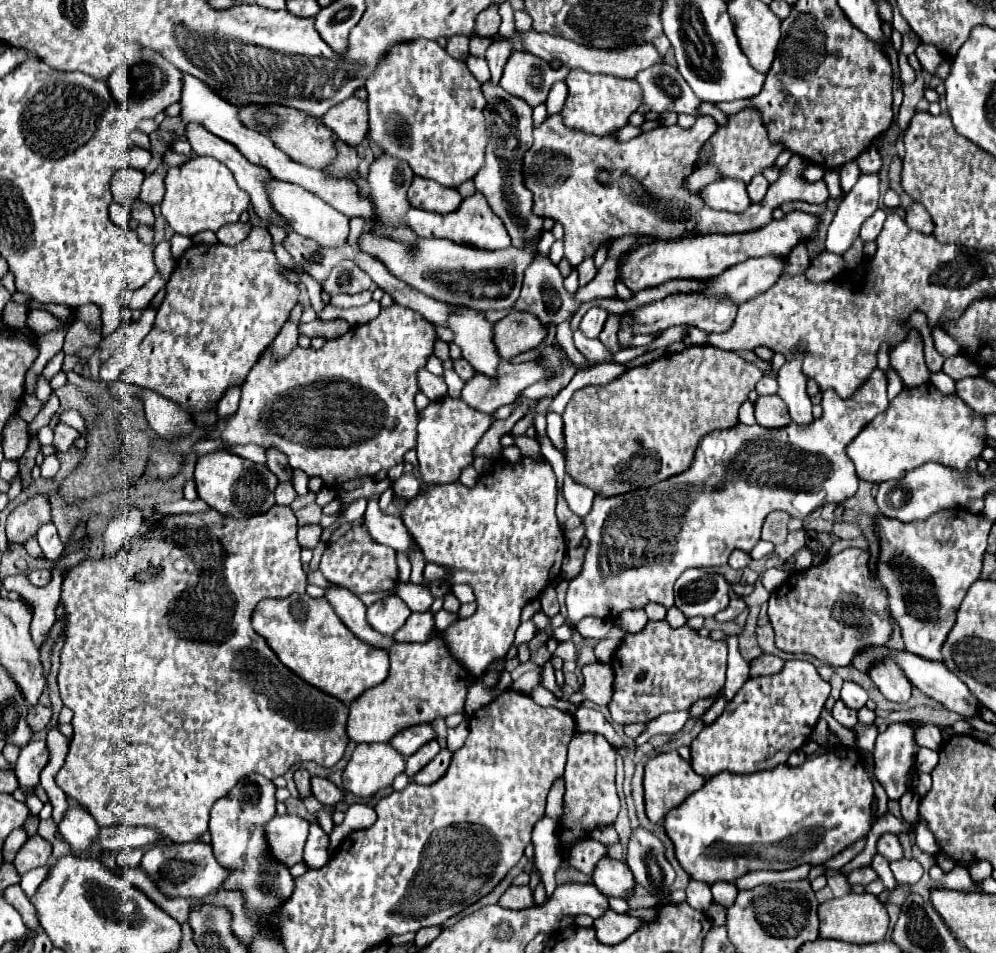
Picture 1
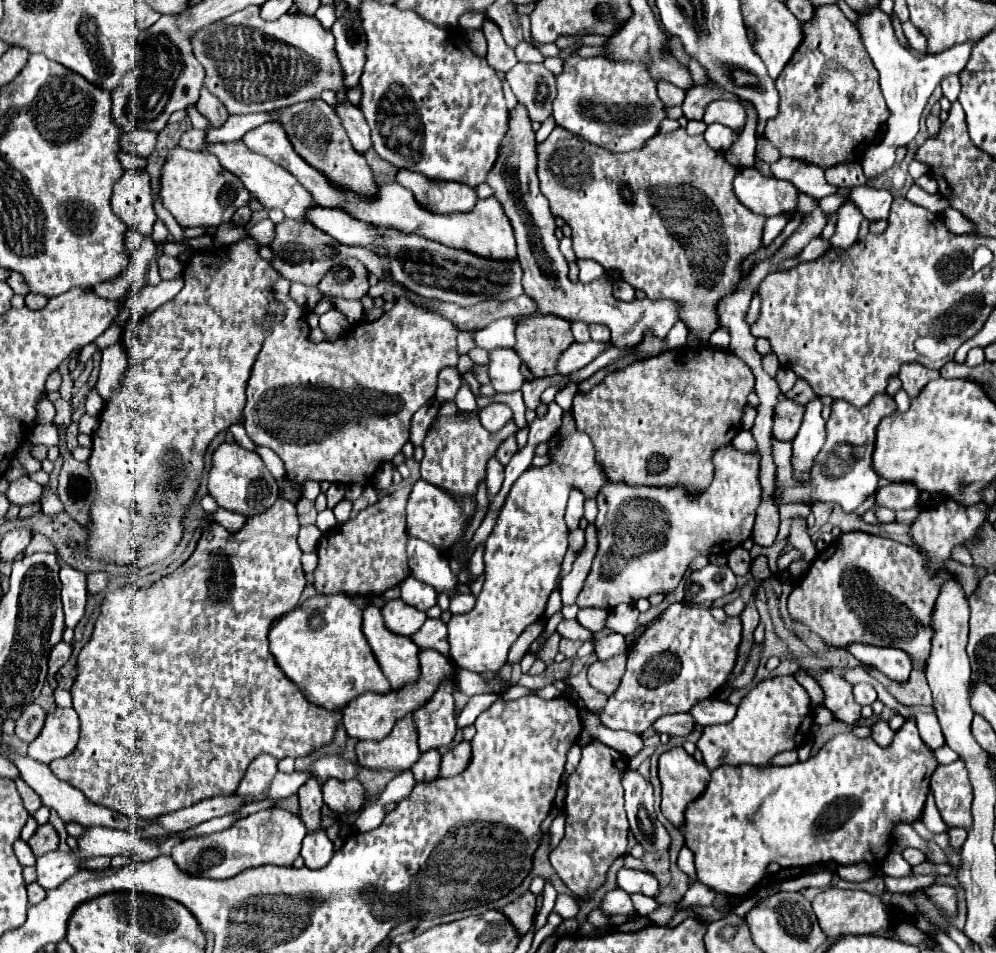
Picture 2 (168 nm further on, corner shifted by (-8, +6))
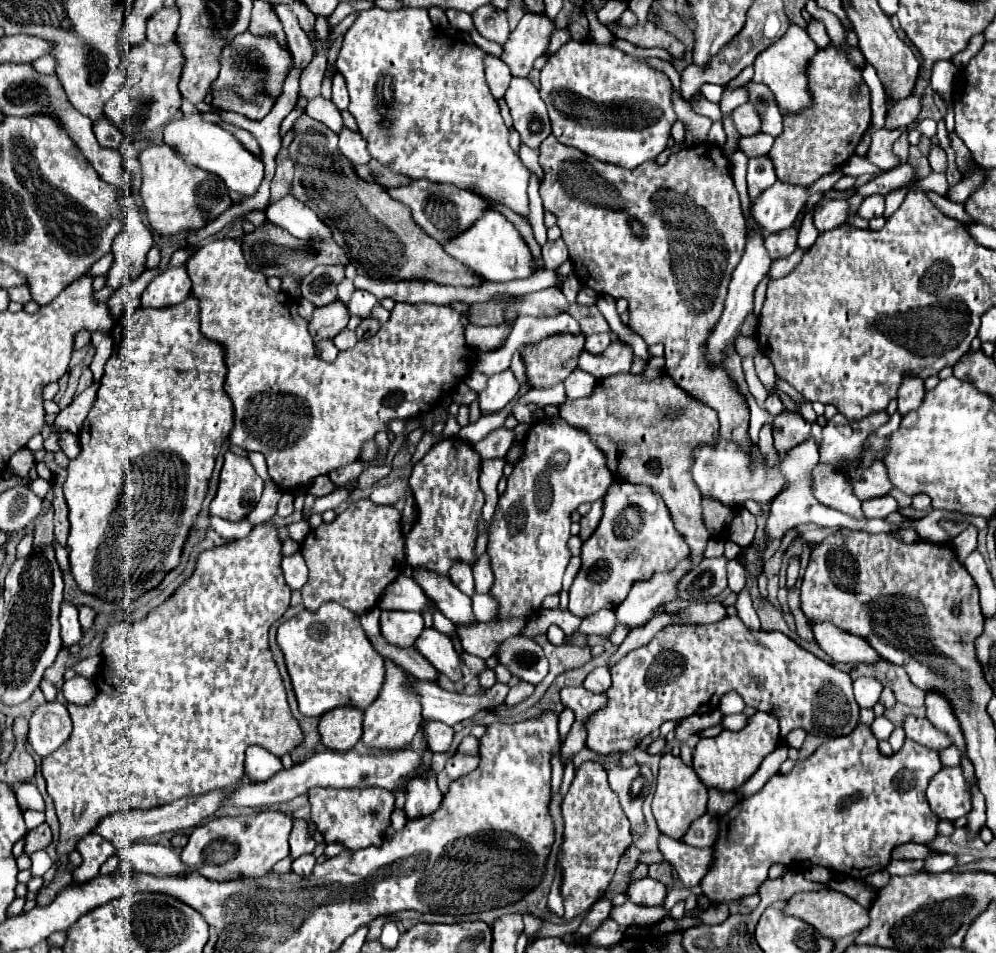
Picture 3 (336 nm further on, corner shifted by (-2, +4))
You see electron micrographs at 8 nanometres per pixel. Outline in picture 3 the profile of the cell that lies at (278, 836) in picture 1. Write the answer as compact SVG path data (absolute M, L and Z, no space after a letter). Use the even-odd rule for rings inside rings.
M267 811L257 815L219 817L207 825L199 825L189 835L189 843L181 851L181 861L189 871L195 871L207 879L229 881L237 877L261 877L273 869L273 865L289 857L289 833L291 817L281 811Z

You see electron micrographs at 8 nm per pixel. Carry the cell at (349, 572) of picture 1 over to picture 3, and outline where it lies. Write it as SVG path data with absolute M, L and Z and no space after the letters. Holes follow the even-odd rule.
M369 499L355 501L333 523L311 529L301 543L301 555L309 567L309 579L301 589L305 609L315 611L325 601L337 601L355 615L363 615L377 605L383 589L407 567L401 513L393 505L375 505Z

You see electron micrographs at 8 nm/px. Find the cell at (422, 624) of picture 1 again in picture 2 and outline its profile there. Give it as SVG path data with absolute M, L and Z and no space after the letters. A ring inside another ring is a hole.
M427 619L425 627L421 627L421 631L417 631L417 635L411 637L415 641L415 645L419 649L435 649L441 655L445 655L447 659L451 659L449 655L449 641L447 641L447 625L441 619Z

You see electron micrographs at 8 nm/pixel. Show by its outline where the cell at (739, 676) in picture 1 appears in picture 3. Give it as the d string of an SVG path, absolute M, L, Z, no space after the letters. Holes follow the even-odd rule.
M739 713L739 715L723 715L723 719L721 719L721 727L731 729L731 731L739 731L745 723L747 723L747 717L743 713Z

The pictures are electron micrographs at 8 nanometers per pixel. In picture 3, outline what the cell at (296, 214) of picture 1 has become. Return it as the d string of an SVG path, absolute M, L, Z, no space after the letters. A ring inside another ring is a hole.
M199 115L181 117L181 119L167 123L163 129L163 139L169 147L179 151L187 163L219 175L231 191L243 197L255 195L265 179L265 165L257 155L247 151L231 133L223 131L215 123L203 121Z

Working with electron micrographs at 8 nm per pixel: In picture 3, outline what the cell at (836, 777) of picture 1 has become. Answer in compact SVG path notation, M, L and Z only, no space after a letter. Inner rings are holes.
M857 725L853 733L825 741L809 759L797 761L787 775L773 775L765 787L739 801L735 809L721 817L721 827L727 829L713 845L713 863L701 879L703 895L713 903L729 903L743 895L757 893L757 887L767 879L773 863L781 863L793 871L807 871L813 865L831 869L833 873L863 879L865 875L885 869L891 861L891 851L903 843L927 843L937 835L937 815L931 813L925 789L929 779L941 769L939 753L911 739L905 739L901 751L885 757L877 749L877 739L867 725Z

